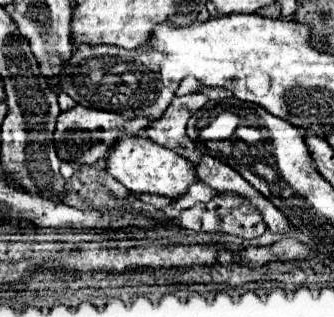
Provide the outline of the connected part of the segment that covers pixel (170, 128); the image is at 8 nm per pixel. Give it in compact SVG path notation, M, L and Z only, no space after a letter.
M189 94L183 98L175 96L173 102L169 104L167 112L163 112L163 116L151 124L149 138L153 142L185 156L189 162L195 164L199 160L201 152L195 148L193 142L189 142L185 126L187 126L187 120L191 118L191 114L195 110L199 110L205 102L207 102L207 98L201 94Z

